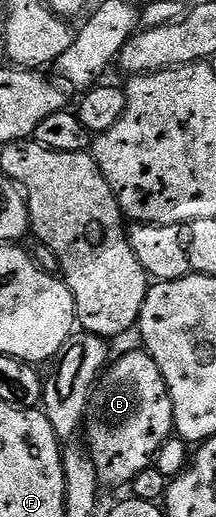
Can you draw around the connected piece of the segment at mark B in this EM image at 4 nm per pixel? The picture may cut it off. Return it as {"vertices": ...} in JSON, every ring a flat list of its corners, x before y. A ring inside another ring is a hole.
{"vertices":[[142,349,136,351,127,351,119,360,112,362,107,370,103,372,96,388,89,408,89,414,85,420,85,435,87,431,87,443,85,442,85,450,90,455,93,465,97,469,97,477,100,484,104,488,107,487,123,487,126,488,137,477,137,473,141,473,146,467,152,466,155,462,155,455,161,449,161,445,165,445,165,441,172,438,175,429,175,422,173,421,173,401,169,389,165,385,165,377,161,377,161,369,157,369,157,361,153,361,153,357,148,355]]}

